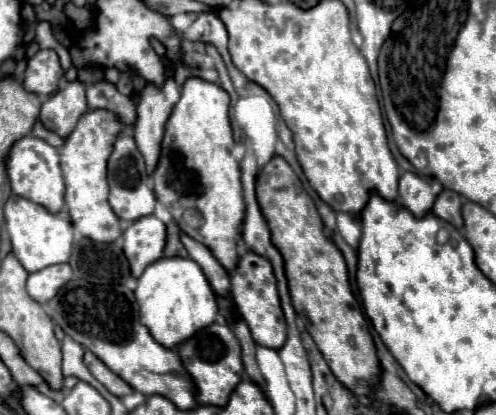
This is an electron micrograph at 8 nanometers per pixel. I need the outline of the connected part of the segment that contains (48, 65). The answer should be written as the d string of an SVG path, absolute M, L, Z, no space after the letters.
M40 50L28 60L28 68L24 72L24 88L28 92L48 96L58 88L60 78L62 68L58 64L58 56L52 50Z

